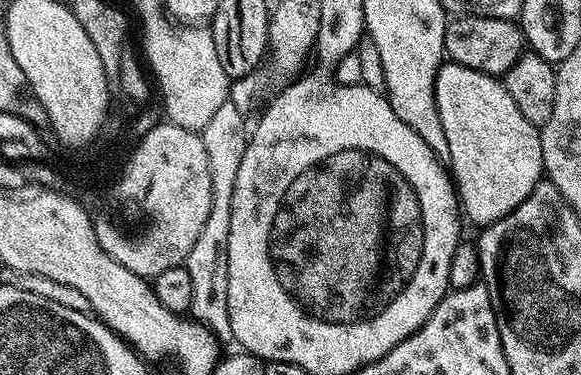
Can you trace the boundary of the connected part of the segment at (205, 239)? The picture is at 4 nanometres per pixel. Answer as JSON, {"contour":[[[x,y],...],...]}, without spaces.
{"contour":[[[226,98],[223,106],[211,114],[207,126],[199,130],[203,150],[207,150],[207,166],[211,170],[211,214],[207,214],[207,222],[203,222],[203,230],[199,230],[199,238],[195,238],[195,246],[191,246],[191,254],[187,254],[184,262],[187,274],[191,274],[192,319],[208,325],[221,340],[232,335],[227,310],[227,234],[231,230],[235,178],[239,178],[239,162],[243,162],[243,154],[249,145],[244,120],[233,98]]]}

